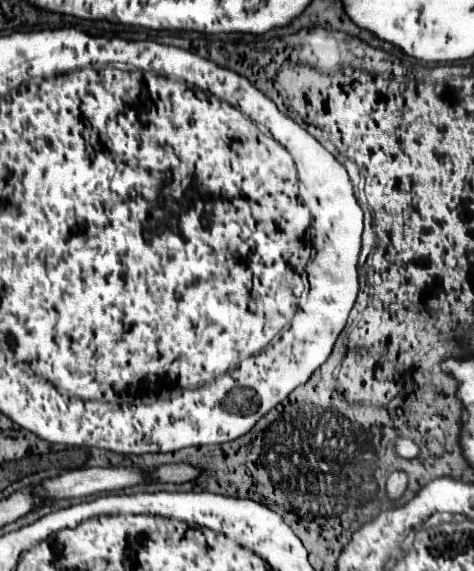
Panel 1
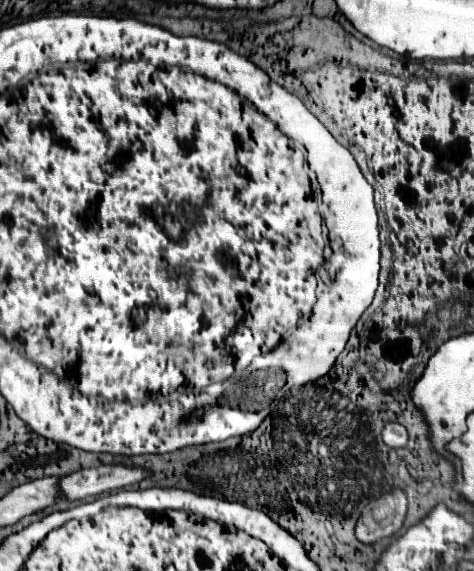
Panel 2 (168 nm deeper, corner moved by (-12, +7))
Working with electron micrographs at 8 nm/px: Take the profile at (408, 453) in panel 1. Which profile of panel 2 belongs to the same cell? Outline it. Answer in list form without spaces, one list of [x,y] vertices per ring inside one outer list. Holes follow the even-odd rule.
[[[386,423],[382,431],[382,439],[388,447],[400,449],[400,447],[406,447],[408,443],[408,431],[400,423]]]

